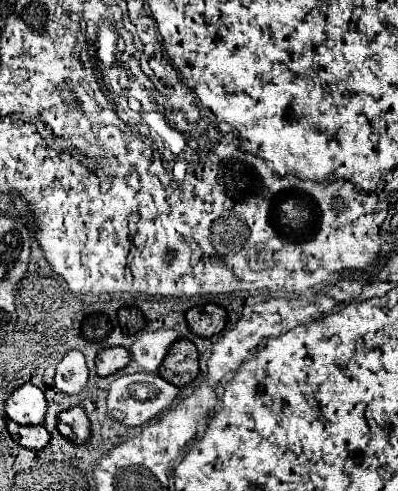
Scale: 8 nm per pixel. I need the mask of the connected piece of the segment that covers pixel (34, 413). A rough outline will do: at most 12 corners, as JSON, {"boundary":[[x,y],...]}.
{"boundary":[[25,383],[5,403],[19,425],[45,423],[47,401]]}

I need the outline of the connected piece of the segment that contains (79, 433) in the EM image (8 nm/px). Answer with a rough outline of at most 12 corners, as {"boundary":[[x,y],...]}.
{"boundary":[[85,409],[63,411],[59,433],[77,445],[89,441]]}

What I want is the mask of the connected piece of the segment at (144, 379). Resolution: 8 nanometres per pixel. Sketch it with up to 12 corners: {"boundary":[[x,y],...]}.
{"boundary":[[153,373],[109,385],[107,409],[125,425],[165,411],[179,389]]}

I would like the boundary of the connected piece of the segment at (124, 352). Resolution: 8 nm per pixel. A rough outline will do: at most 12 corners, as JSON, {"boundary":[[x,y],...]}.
{"boundary":[[105,349],[97,355],[97,375],[107,377],[131,361],[129,349]]}

